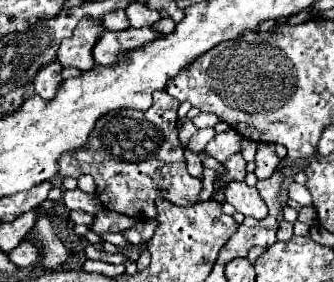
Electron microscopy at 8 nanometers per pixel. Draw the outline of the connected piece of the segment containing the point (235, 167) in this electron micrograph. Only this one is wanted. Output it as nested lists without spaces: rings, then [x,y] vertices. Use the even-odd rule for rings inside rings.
[[[241,153],[231,155],[223,165],[225,165],[225,169],[227,169],[227,175],[221,177],[221,179],[225,179],[227,183],[233,181],[233,179],[235,179],[235,181],[243,181],[243,179],[245,179],[247,171],[245,171],[245,159],[241,157]]]

